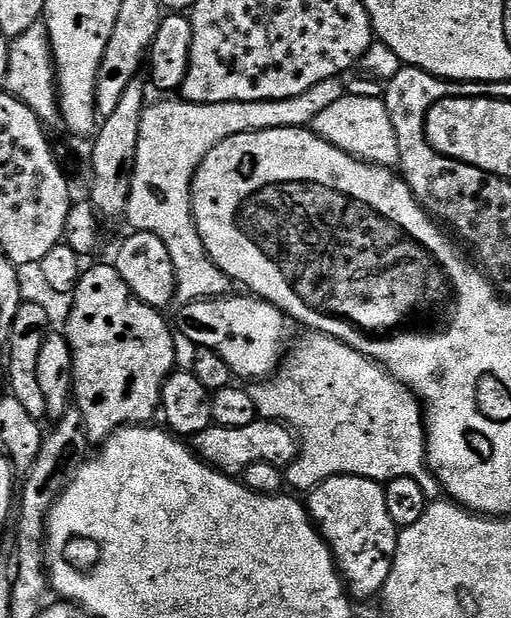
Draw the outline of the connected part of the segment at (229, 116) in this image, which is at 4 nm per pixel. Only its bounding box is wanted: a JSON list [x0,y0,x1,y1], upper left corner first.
[125,101,286,304]

